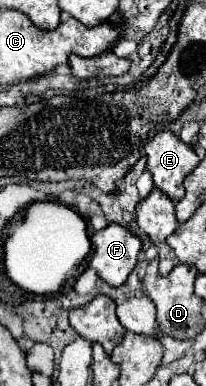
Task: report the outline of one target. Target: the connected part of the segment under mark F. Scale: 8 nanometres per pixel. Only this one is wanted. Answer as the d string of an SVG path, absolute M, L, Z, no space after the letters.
M109 223L105 229L91 237L93 253L89 267L111 287L119 287L127 281L137 263L141 241L117 223Z

